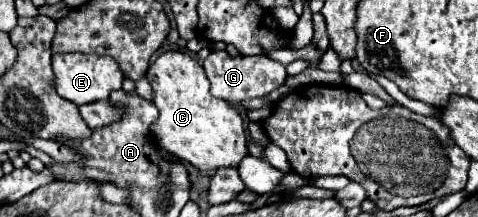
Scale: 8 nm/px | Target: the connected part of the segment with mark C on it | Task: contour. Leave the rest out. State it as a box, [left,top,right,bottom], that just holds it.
[146,51,248,171]

